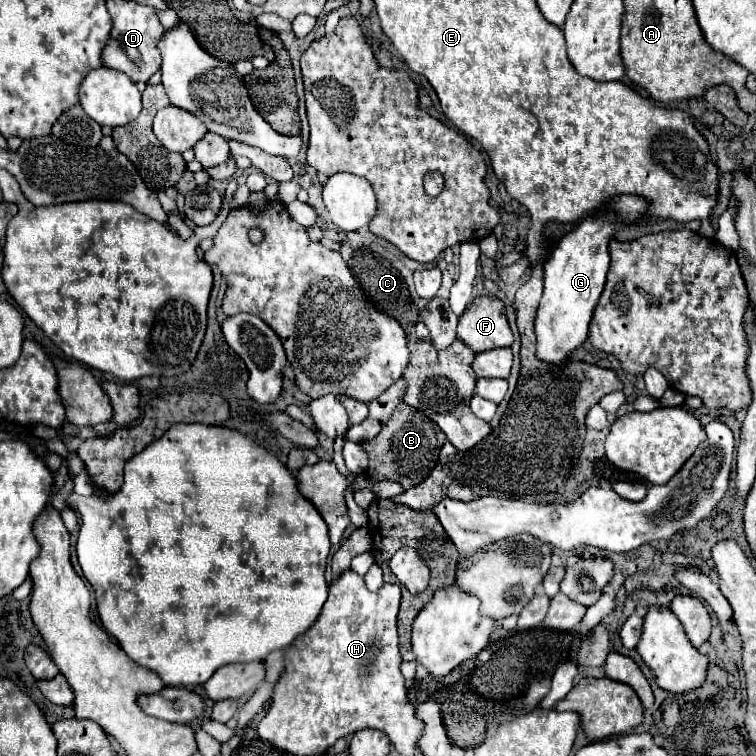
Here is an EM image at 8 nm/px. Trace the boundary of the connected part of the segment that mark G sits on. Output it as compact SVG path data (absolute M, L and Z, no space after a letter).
M587 218L571 232L567 232L549 252L545 264L545 288L535 316L537 352L535 356L551 366L563 366L571 354L581 348L589 334L593 310L603 292L605 276L609 270L607 244L617 226L609 218Z

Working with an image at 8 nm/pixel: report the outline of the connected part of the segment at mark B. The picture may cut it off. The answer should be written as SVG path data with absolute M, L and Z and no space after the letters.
M401 402L395 412L391 414L389 422L381 428L381 432L369 440L363 442L363 450L369 456L369 468L367 468L367 476L375 482L381 480L393 480L399 482L405 490L421 484L429 472L435 468L437 458L439 458L439 450L441 446L447 442L443 430L431 422L425 414L421 414L419 410L407 406L405 402Z

